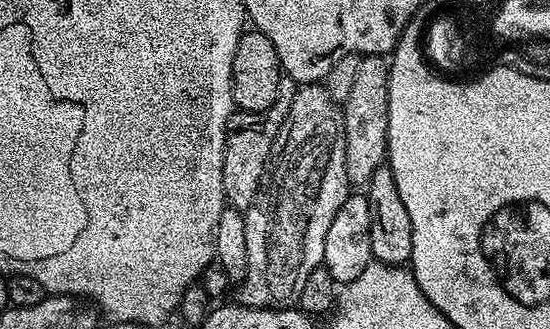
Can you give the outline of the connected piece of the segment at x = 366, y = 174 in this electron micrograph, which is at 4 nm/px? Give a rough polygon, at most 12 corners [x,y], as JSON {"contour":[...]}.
{"contour":[[359,57],[345,163],[370,183],[389,149],[388,57]]}

